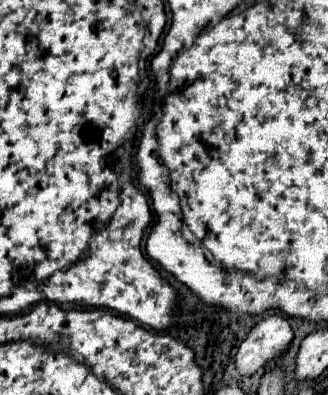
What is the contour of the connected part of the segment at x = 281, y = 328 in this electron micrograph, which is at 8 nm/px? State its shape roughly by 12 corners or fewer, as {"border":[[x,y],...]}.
{"border":[[282,313],[262,317],[238,347],[240,375],[268,367],[288,349]]}

